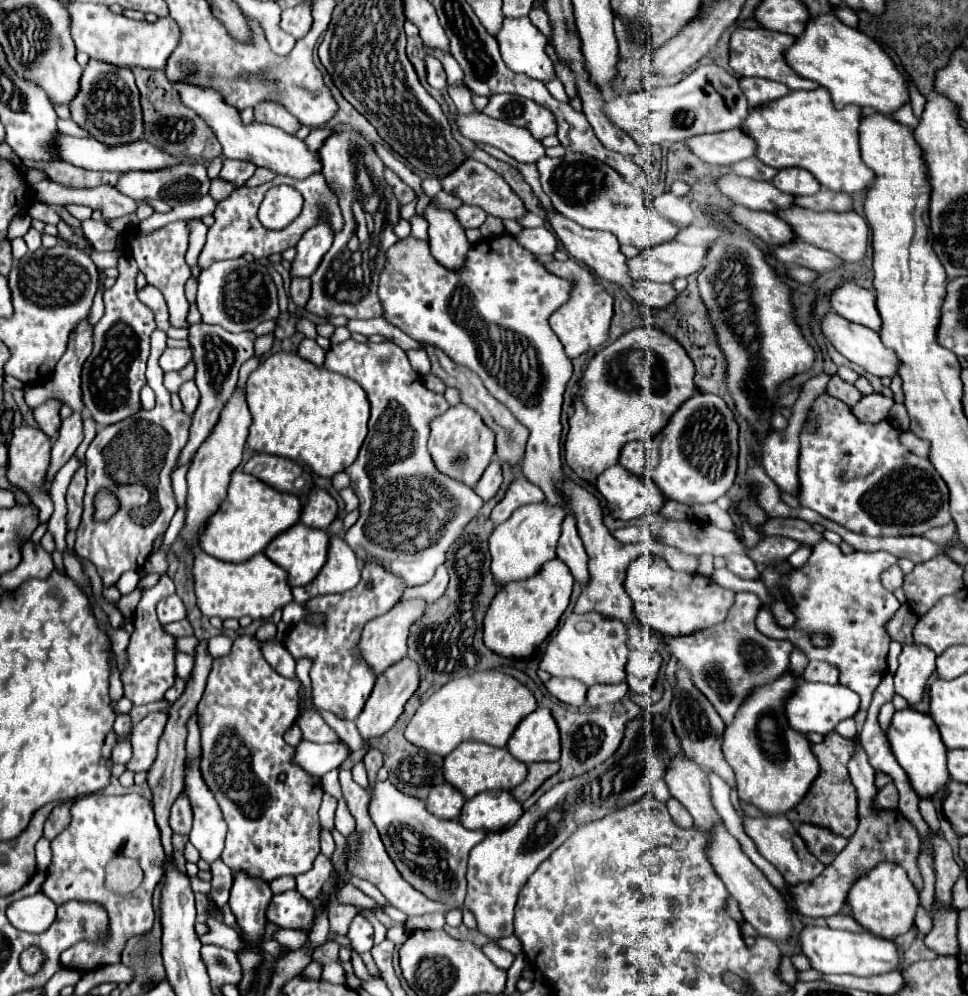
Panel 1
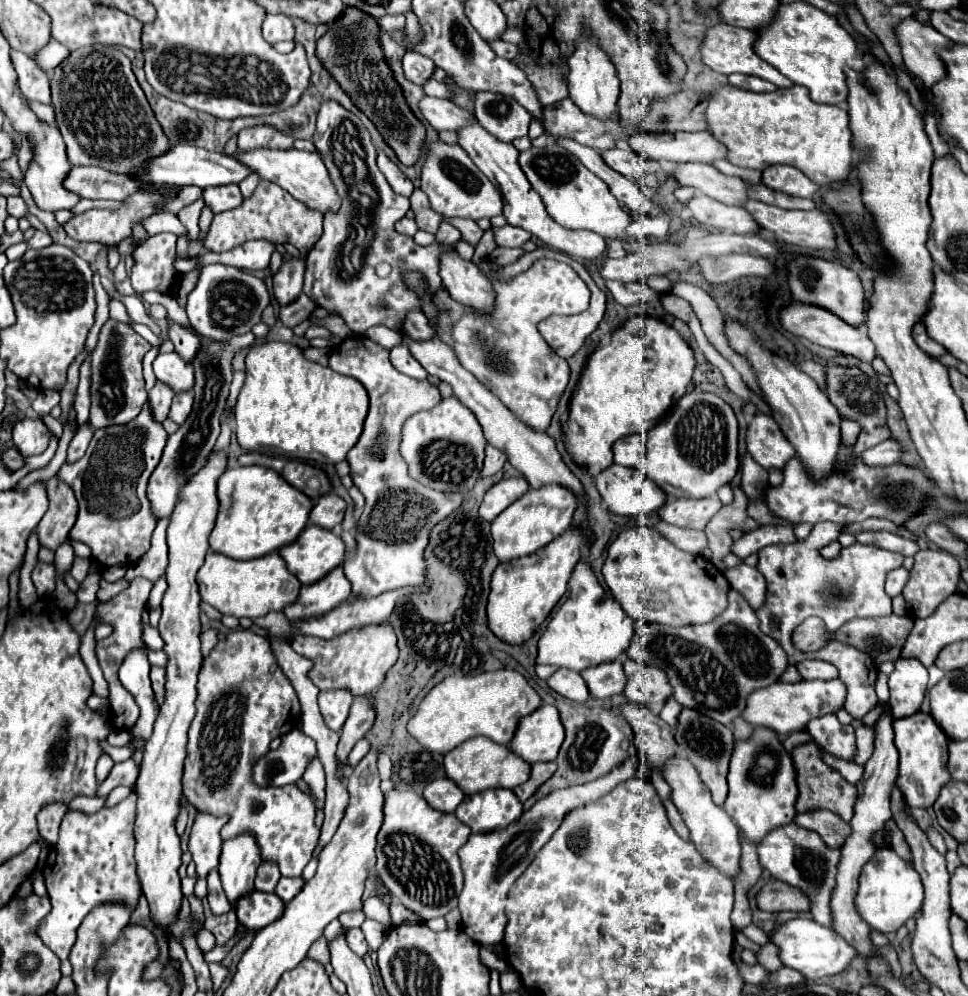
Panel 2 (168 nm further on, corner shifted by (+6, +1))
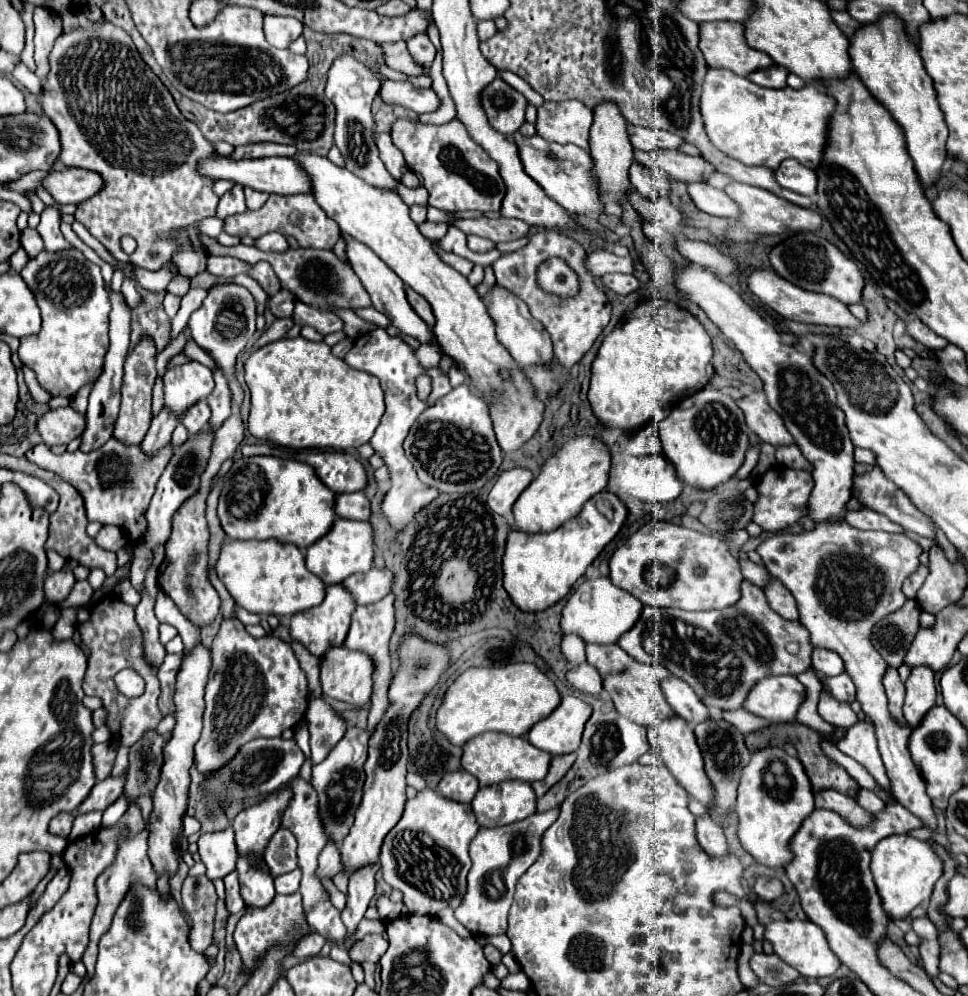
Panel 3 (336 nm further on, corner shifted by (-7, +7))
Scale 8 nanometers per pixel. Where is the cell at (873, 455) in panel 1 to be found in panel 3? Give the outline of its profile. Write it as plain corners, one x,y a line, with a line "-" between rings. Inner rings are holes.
784,467
768,469
756,485
758,501
754,503
752,521
770,533
778,533
778,531
788,529
792,523
806,517
808,497
810,497
812,485
814,485
814,481
812,481
812,475
808,471
796,471
796,469
784,469

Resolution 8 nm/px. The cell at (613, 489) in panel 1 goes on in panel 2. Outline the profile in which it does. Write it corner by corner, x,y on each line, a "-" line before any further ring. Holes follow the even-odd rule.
611,465
595,477
607,509
615,515
635,517
659,509
667,495
639,469

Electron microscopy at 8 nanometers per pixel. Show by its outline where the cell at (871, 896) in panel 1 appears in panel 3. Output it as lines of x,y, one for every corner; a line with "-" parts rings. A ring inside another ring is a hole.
890,835
878,841
872,851
872,875
882,897
884,911
892,919
902,919
914,907
930,899
934,883
942,875
942,859
934,853
934,847
928,841
914,839
912,835

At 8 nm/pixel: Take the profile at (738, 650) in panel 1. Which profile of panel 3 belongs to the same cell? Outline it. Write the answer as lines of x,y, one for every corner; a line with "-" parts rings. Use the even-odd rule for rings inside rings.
742,581
740,601
726,609
718,609
718,611
690,613
682,609
658,609
658,607
646,605
634,629
626,631
618,639
618,645
622,645
622,649
638,663
654,661
666,667
674,677
686,681
698,693
704,705
720,709
720,711
740,709
748,691
762,677
798,675
802,671
808,671
812,667
810,655
814,649
810,645
808,629
800,621
784,621
778,613
770,609
764,591
748,581

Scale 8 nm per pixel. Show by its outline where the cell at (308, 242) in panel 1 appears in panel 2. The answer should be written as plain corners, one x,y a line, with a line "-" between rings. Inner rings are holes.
307,255
289,257
283,261
279,271
273,275
273,295
281,305
291,303
303,291
305,259
307,259

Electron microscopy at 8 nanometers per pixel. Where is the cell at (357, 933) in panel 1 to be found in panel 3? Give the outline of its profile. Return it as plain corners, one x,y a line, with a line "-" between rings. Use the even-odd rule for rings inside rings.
366,935
364,939
354,943
348,955
354,963
366,963
366,961
378,963
378,959
386,953
386,949
388,949
388,941
382,935

